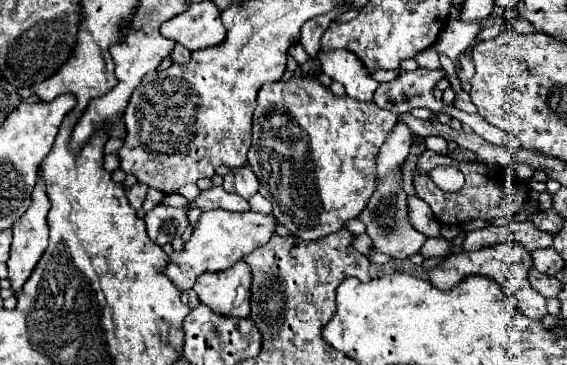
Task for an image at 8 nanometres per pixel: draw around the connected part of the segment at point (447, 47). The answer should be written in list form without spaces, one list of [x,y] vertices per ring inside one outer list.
[[[449,22],[443,30],[443,34],[439,34],[435,49],[438,54],[445,54],[455,64],[455,72],[459,72],[459,60],[457,56],[461,54],[479,34],[481,30],[481,22]]]

